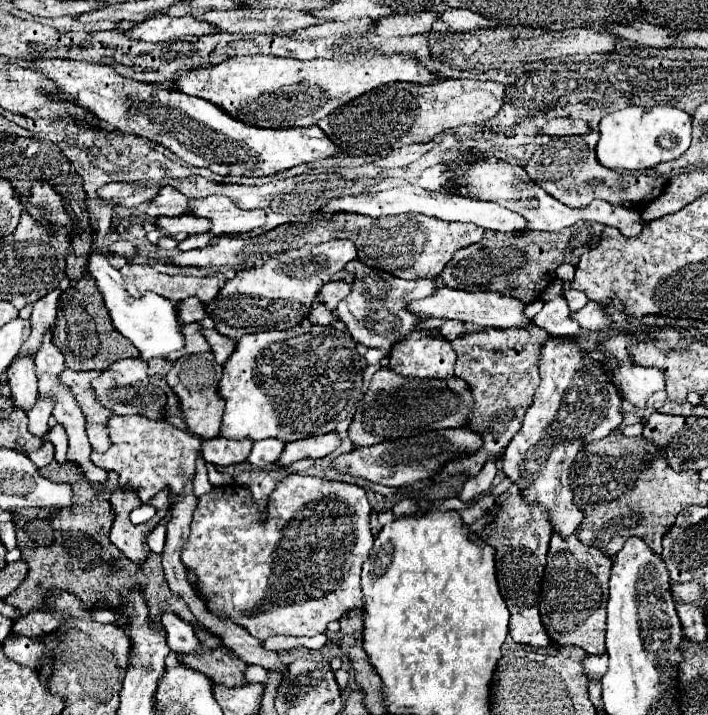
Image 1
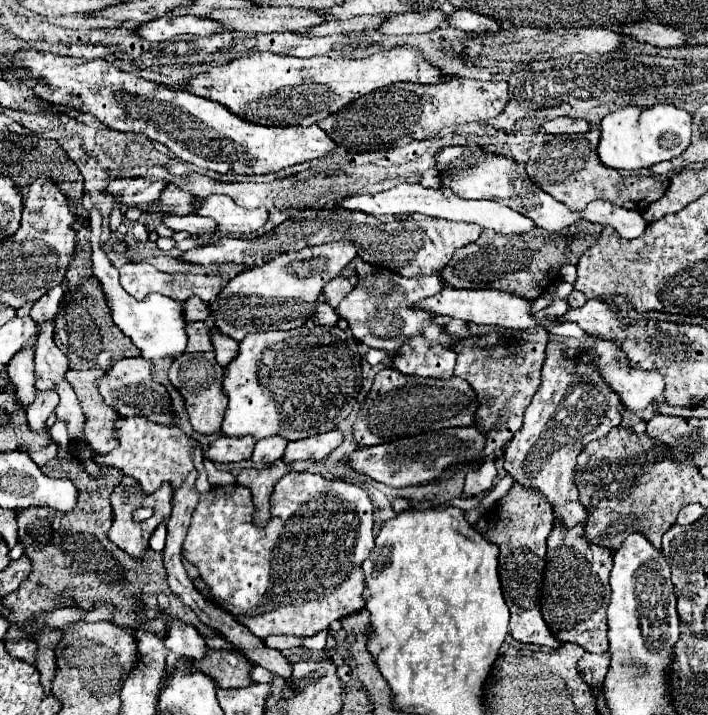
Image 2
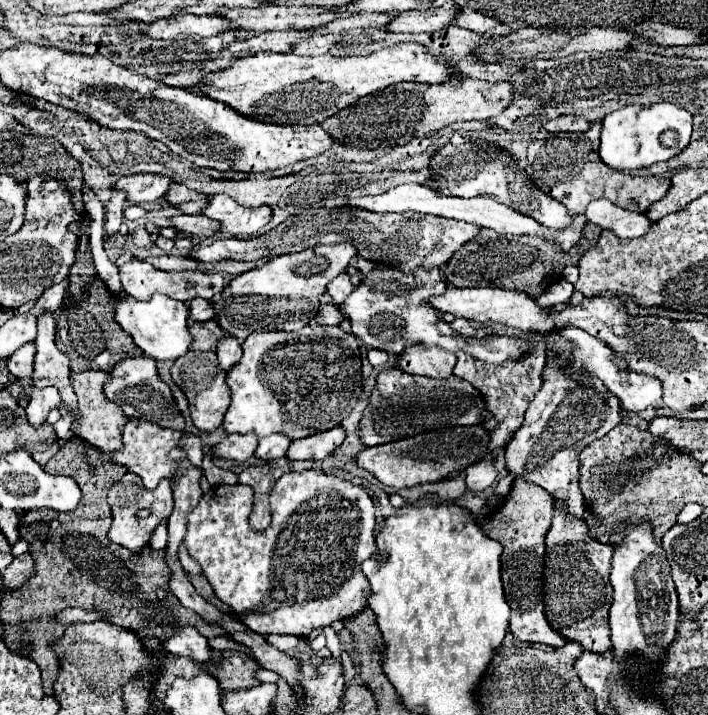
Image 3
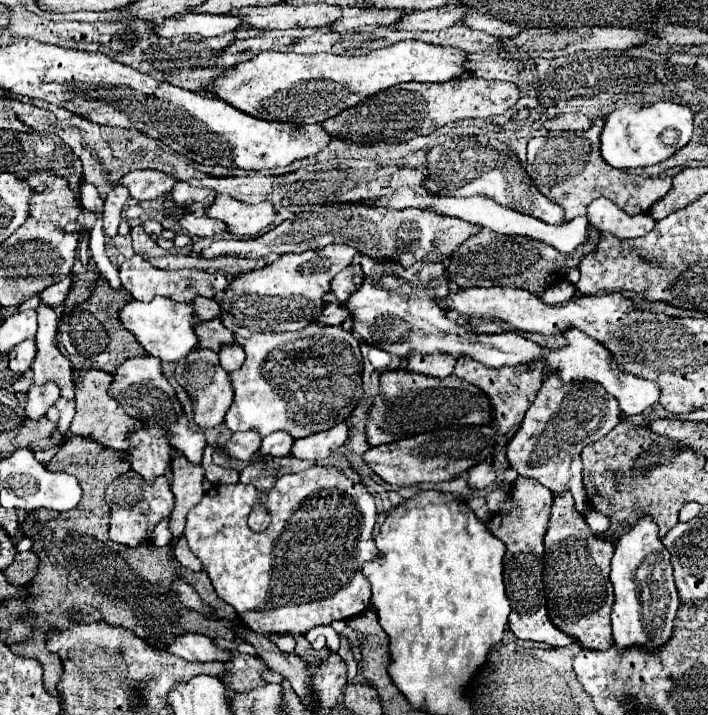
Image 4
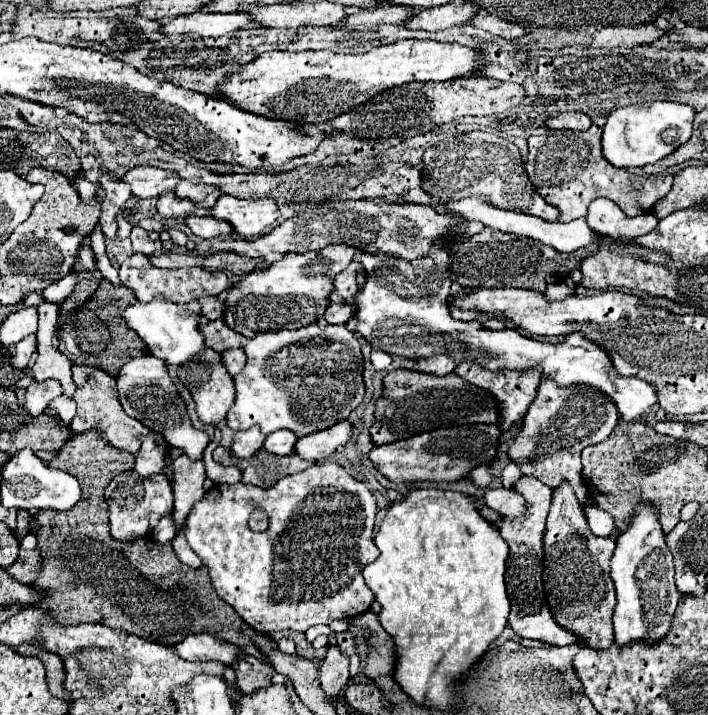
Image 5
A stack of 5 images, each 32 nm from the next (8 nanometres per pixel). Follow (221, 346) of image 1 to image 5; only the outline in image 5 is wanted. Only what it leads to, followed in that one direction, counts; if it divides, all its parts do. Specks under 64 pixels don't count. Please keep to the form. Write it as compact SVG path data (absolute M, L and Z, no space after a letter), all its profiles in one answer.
M230 348L226 352L222 352L222 362L226 366L226 370L234 376L240 372L240 368L244 368L246 362L246 354L242 348Z

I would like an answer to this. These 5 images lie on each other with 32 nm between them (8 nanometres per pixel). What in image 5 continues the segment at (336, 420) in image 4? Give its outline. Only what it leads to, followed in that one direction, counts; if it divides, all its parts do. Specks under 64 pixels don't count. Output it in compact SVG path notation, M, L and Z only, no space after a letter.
M310 324L300 330L256 334L246 340L244 352L248 360L242 372L232 376L236 400L226 414L232 430L258 426L262 434L270 434L286 428L302 438L346 420L362 404L360 342L344 326Z

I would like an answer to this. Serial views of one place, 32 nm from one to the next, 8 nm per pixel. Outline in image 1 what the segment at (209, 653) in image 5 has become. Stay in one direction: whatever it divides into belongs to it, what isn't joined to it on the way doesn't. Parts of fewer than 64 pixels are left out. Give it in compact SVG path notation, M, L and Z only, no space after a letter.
M172 612L162 614L162 628L168 636L168 646L172 652L198 652L200 642L188 622Z

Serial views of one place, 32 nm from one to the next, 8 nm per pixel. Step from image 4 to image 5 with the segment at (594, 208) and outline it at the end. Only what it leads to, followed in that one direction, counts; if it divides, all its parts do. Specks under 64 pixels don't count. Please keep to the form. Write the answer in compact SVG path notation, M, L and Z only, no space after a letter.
M600 198L590 204L590 224L598 226L604 236L634 240L654 230L658 220L654 218L652 212L630 218L614 202Z

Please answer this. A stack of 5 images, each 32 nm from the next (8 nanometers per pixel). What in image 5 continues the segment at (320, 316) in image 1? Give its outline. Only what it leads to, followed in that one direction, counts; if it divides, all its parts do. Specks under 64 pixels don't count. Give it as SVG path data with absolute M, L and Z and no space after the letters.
M330 304L322 318L328 324L346 324L348 318L352 318L352 316L354 316L354 312L352 312L350 304Z

